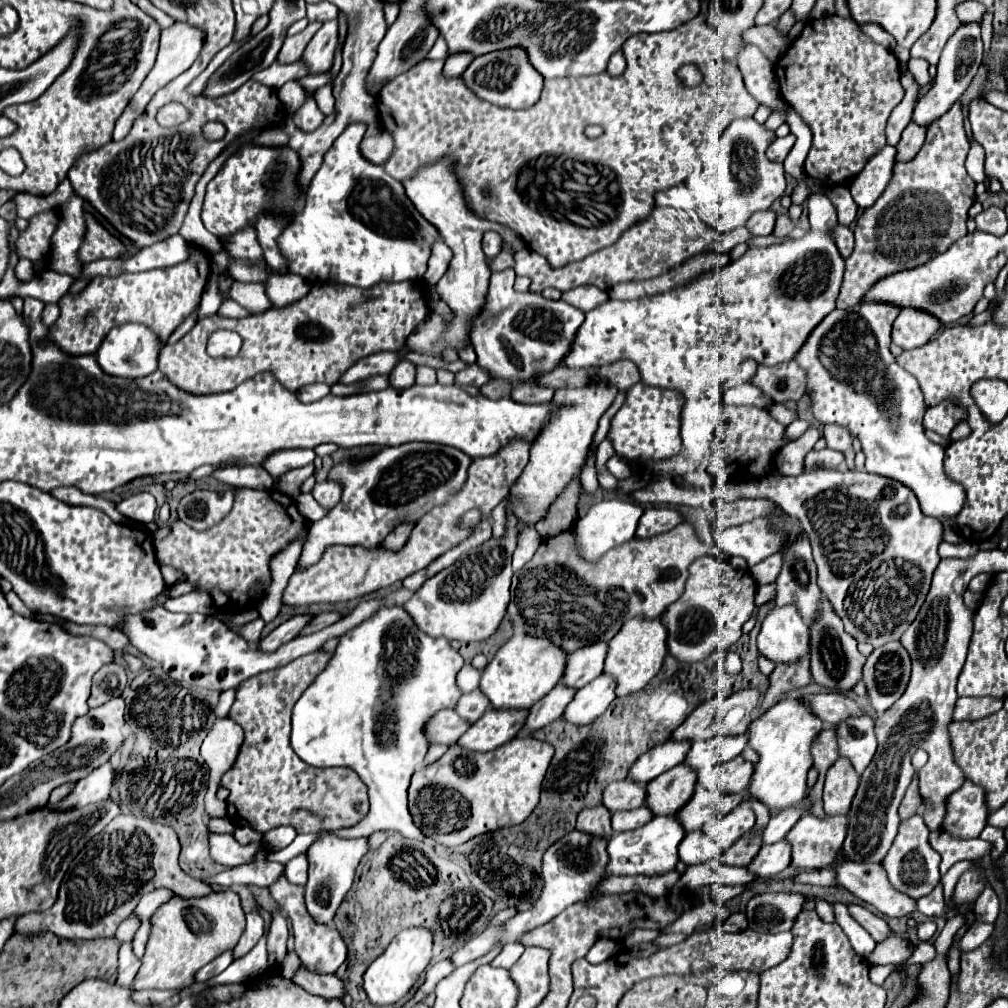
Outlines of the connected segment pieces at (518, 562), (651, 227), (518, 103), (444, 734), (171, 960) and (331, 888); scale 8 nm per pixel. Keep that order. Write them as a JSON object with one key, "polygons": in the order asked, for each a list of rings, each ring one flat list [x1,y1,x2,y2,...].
{"polygons":[[[524,528,520,532,520,538,518,538,518,548,512,556,512,570,520,570,528,560,532,560,536,548,542,544,542,538,540,534,536,532,536,528]],[[654,206,652,214,646,220,634,224,630,230,626,230,616,244,602,248,580,262,572,262,566,268,550,268,550,264,540,254,524,248,514,256,514,270,518,276,528,276,532,280,530,292,536,294,540,294,544,288,552,287,565,292,580,286,579,284,594,284,600,290,610,290,618,282,660,276,662,272,682,264,686,258,700,252,730,252,736,244,746,242,748,238,750,232,746,228,736,228,732,232,716,232,714,228,708,228,708,224,704,224,694,212]],[[508,48,500,52,488,52,484,58,474,58,462,78,466,86,482,100,508,108,530,108,534,100,540,98,542,90,542,76,536,72,536,68,532,68,532,64,528,64,528,52,524,52,524,48]],[[446,708,436,712,428,724,424,724,424,736,428,736,430,744,454,744,464,732,468,730,468,724,456,714,452,708]],[[232,890,212,892,202,898,172,896,150,918,150,938,142,956,142,966,134,978,134,990,182,990,196,982,196,972,226,950,232,950,244,932,244,912,240,898]],[[322,830,318,834,318,840,314,840,310,848,304,852,308,858,306,908,316,920,330,922,334,918,336,908,340,906,342,898,346,896,346,892,354,882,360,858,366,854,366,846,368,846,368,838,340,838,334,832]]]}

